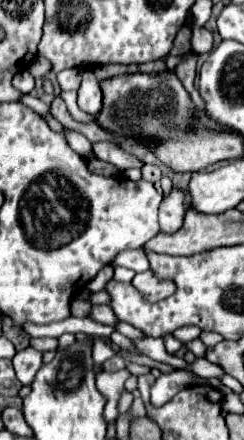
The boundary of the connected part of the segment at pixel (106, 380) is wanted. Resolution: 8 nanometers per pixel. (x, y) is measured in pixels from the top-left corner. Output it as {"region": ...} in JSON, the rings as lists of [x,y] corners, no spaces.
{"region":[[[98,372],[96,386],[108,398],[106,404],[106,422],[114,424],[118,418],[118,396],[124,390],[124,382],[128,380],[130,372]]]}

